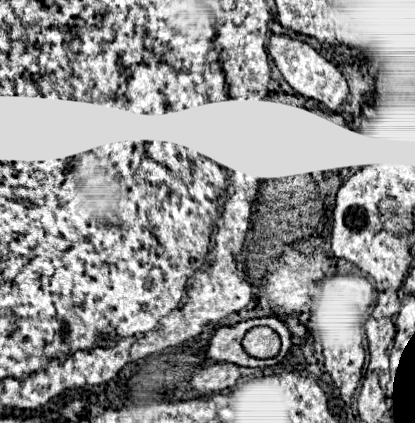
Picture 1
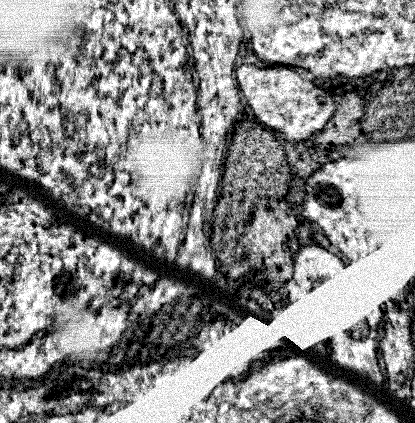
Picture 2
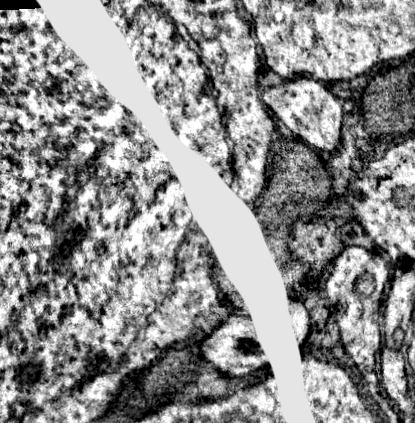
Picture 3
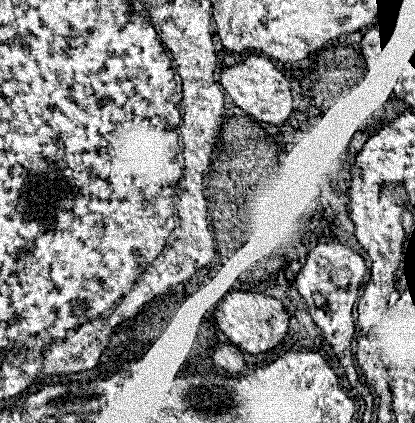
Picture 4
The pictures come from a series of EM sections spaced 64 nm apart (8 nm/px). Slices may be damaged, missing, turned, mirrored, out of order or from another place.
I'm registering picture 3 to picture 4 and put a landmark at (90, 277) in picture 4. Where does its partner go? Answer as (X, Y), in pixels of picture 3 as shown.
(99, 330)

